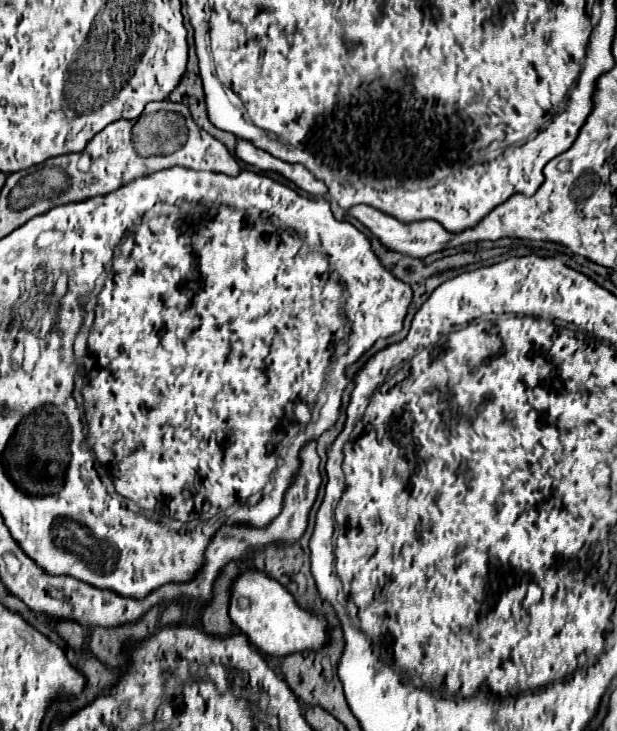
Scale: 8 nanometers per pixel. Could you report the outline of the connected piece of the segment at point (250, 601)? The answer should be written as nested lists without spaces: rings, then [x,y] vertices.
[[[248,570],[236,580],[230,600],[230,618],[258,650],[270,656],[282,658],[292,652],[304,652],[328,644],[328,622],[324,620],[324,616],[300,608],[282,584],[262,572]]]

